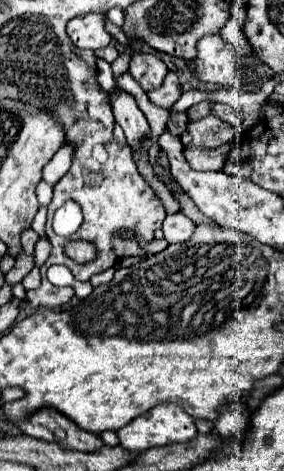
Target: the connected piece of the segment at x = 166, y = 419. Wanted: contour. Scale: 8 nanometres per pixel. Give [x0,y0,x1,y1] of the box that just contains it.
[116,404,198,452]

